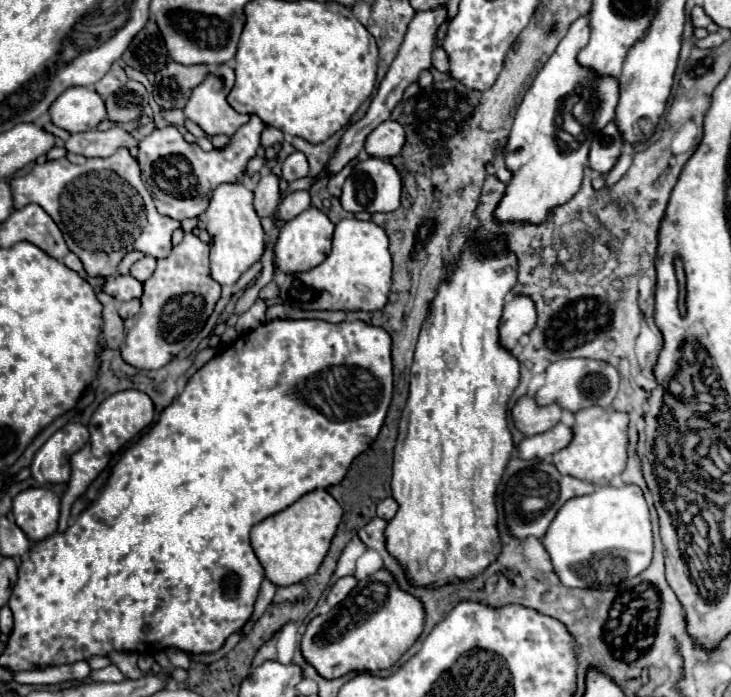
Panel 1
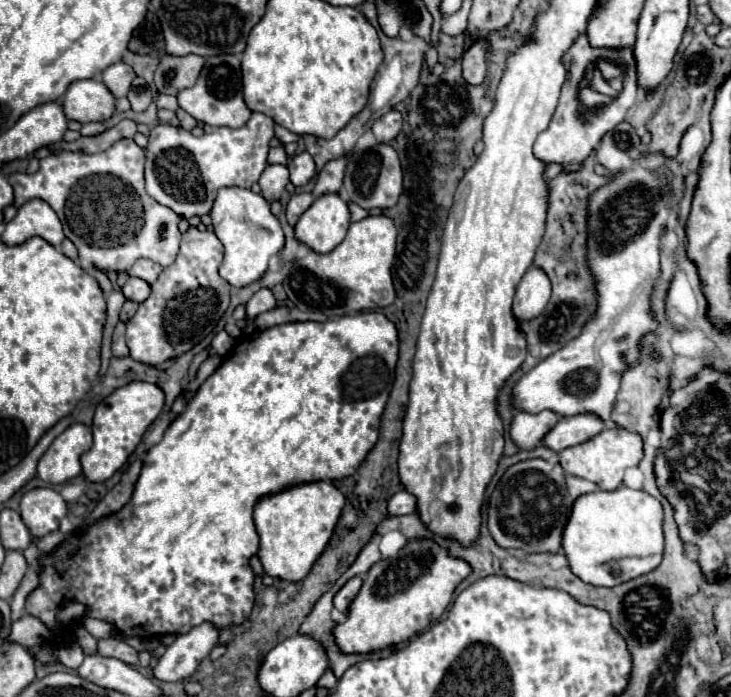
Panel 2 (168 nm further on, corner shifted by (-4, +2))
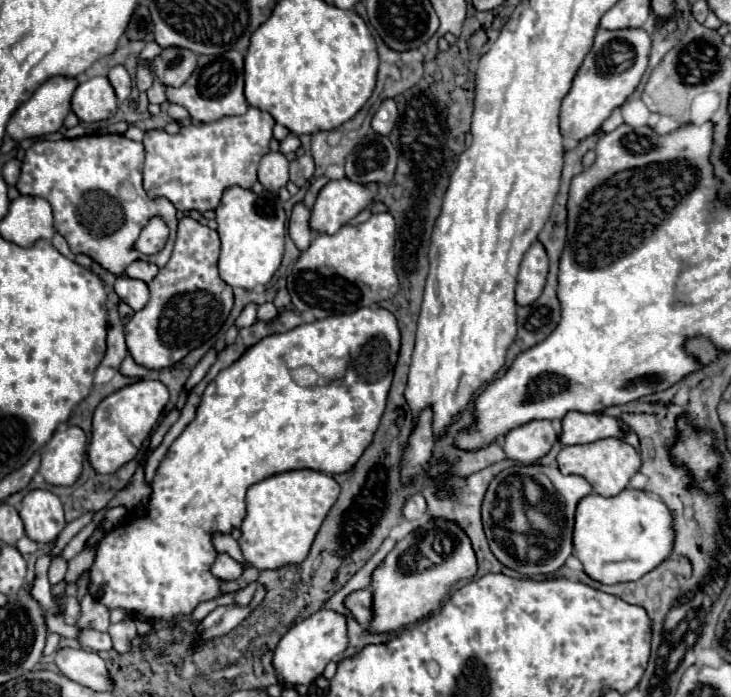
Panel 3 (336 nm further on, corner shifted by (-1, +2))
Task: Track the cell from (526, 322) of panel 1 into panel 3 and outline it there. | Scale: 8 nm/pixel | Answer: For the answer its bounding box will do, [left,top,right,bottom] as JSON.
[515,241,549,305]

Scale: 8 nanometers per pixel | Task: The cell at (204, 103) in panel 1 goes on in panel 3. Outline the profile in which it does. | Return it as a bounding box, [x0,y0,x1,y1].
[167,51,249,123]

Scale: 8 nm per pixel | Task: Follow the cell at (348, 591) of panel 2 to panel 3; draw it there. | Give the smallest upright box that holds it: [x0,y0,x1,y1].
[345,589,373,625]

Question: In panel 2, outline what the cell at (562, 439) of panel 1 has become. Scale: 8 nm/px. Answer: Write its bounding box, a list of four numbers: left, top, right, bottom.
[542,415,604,451]

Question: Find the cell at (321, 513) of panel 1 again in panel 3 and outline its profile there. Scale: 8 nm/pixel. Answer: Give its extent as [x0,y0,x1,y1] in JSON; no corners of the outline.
[237,469,337,571]

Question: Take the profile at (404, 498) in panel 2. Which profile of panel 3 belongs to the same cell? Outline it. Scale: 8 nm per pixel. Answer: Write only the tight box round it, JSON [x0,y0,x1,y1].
[403,493,427,519]

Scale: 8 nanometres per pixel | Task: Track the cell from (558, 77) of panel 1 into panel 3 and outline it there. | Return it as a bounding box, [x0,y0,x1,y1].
[559,29,651,141]

